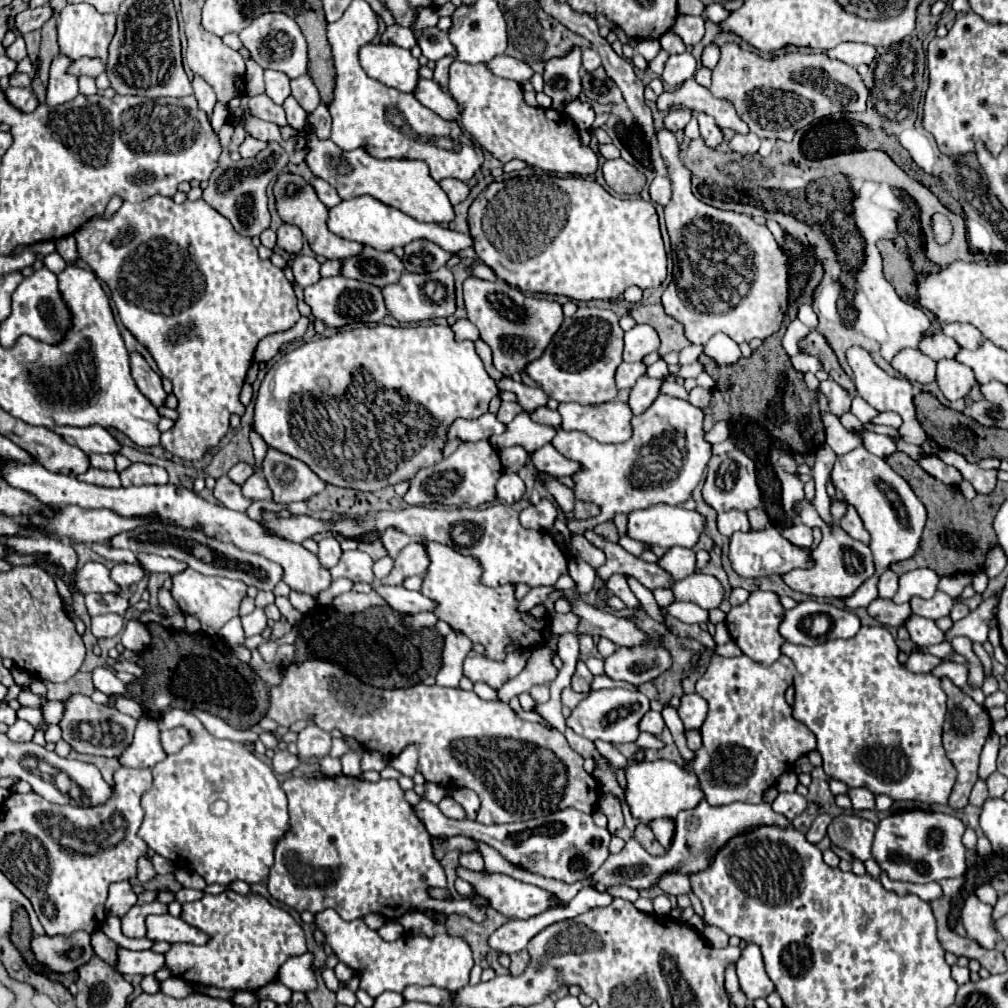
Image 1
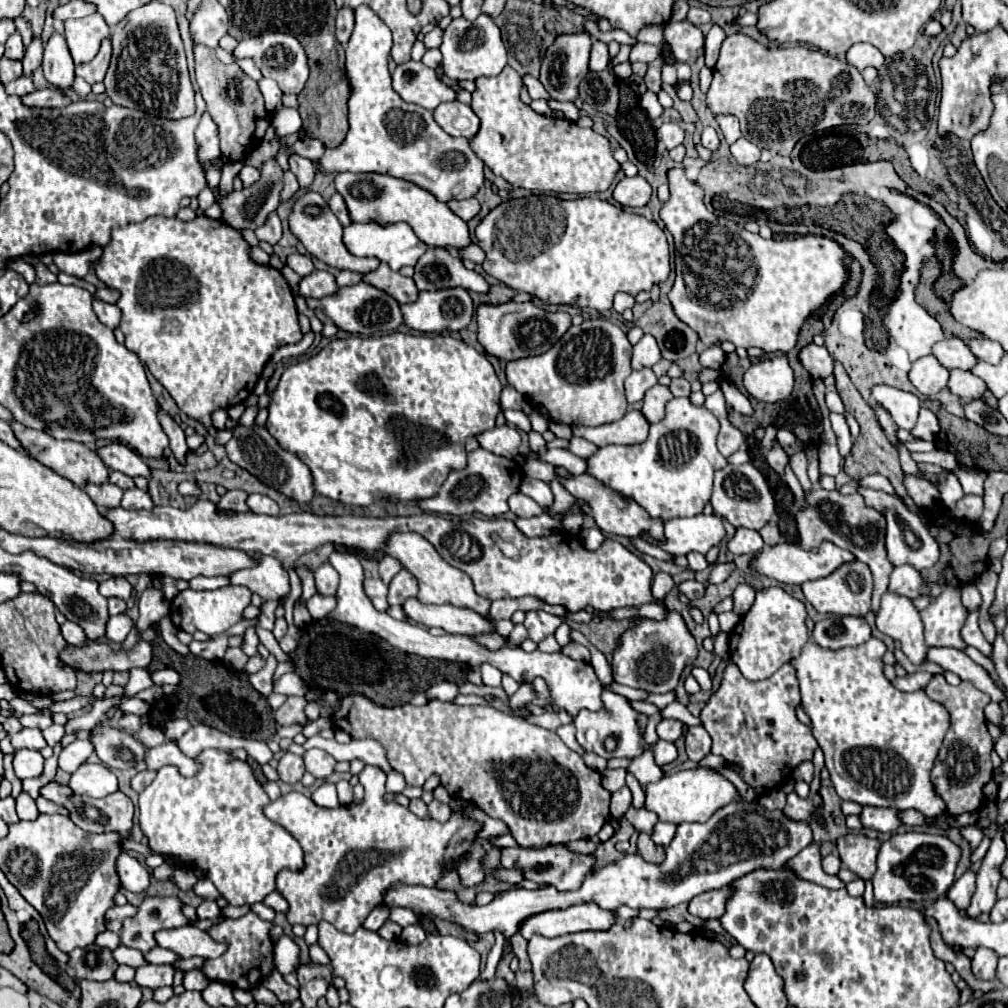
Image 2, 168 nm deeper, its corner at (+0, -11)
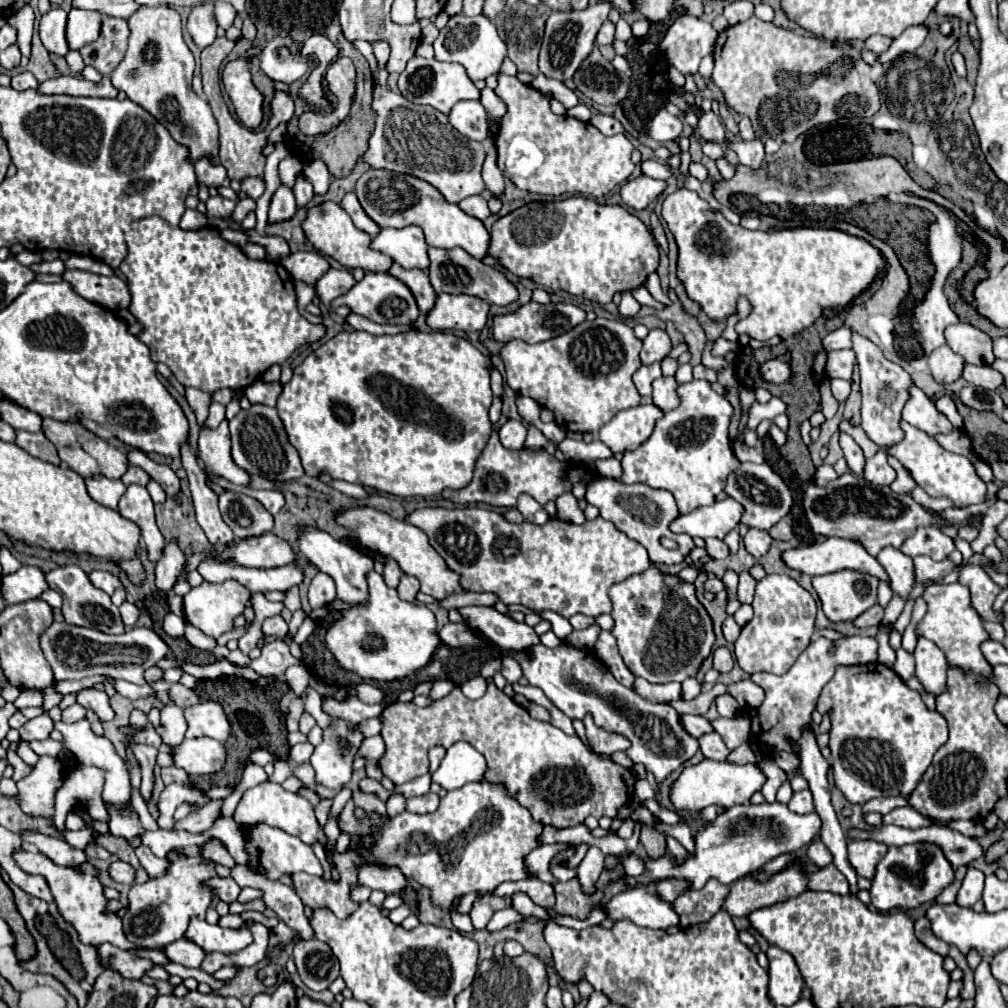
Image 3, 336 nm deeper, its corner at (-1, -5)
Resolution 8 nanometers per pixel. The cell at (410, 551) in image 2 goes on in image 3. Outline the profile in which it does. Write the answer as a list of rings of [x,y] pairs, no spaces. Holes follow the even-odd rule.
[[[370,507],[348,509],[342,515],[338,515],[336,521],[340,525],[356,531],[360,543],[364,547],[368,547],[370,551],[376,551],[384,557],[392,557],[394,561],[398,561],[398,565],[404,573],[408,573],[420,581],[420,591],[426,595],[432,595],[436,601],[442,601],[444,597],[450,597],[452,593],[466,593],[464,589],[460,589],[460,577],[456,577],[456,573],[452,573],[452,569],[448,569],[448,565],[444,565],[444,559],[436,553],[436,549],[432,549],[426,533],[422,529],[418,529],[406,521],[394,519],[386,513],[380,513],[376,509],[370,509]]]

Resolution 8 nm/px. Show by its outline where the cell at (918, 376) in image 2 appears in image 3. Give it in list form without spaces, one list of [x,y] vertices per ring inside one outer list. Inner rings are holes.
[[[942,345],[938,349],[934,349],[928,355],[928,367],[932,371],[932,377],[936,383],[952,383],[962,375],[962,367],[964,367],[964,359],[956,353],[952,353],[950,347]]]

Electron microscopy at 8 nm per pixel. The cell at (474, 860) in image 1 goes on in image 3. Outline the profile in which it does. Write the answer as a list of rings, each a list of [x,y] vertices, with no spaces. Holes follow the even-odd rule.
[[[484,895],[480,899],[474,901],[472,905],[472,911],[470,911],[470,917],[472,917],[472,923],[476,929],[484,929],[486,923],[490,921],[490,917],[500,911],[500,909],[506,909],[508,907],[508,901],[502,899],[502,897],[496,897],[496,895]]]

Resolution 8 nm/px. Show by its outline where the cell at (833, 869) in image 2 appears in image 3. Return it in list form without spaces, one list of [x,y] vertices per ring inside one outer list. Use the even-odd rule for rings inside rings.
[[[822,841],[810,843],[810,847],[808,847],[808,851],[806,851],[806,857],[808,857],[808,861],[812,861],[812,865],[816,865],[816,867],[826,867],[826,865],[832,863],[832,853],[828,853],[828,849],[826,849],[826,845],[824,845]]]

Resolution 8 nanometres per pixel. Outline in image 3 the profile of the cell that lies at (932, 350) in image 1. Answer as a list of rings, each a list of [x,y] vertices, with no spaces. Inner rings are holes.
[[[968,323],[950,325],[944,331],[944,337],[946,337],[946,345],[954,353],[960,353],[960,357],[964,357],[966,363],[990,365],[994,361],[992,339],[984,331],[968,325]]]

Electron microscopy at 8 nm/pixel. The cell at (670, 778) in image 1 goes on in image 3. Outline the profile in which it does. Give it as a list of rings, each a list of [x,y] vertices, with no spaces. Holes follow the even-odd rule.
[[[704,759],[698,765],[684,767],[678,775],[678,779],[670,785],[670,801],[674,809],[682,811],[700,811],[708,805],[718,805],[718,807],[730,807],[730,805],[740,805],[748,803],[752,793],[760,791],[764,783],[764,775],[758,769],[758,765],[748,763],[748,765],[732,765],[724,761],[712,761]]]

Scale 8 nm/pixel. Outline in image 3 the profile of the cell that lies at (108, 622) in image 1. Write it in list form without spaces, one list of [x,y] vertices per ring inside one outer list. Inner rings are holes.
[[[122,603],[120,605],[120,615],[122,615],[122,621],[124,621],[124,627],[126,629],[132,629],[134,627],[134,623],[138,621],[138,617],[140,617],[140,611],[138,611],[138,607],[134,605],[134,603]]]

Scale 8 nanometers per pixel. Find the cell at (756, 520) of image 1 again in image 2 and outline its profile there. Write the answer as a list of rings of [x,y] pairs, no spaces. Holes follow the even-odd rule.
[[[777,519],[769,521],[759,533],[761,533],[765,545],[777,545],[781,541],[781,533],[779,533],[779,527],[777,527]]]

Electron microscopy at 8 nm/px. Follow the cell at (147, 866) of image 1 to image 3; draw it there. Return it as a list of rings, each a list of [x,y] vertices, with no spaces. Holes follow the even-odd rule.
[[[122,859],[112,861],[112,863],[110,863],[108,873],[110,873],[110,877],[112,877],[114,881],[118,881],[118,883],[134,885],[134,879],[136,879],[136,869],[134,869],[130,863],[122,861]]]

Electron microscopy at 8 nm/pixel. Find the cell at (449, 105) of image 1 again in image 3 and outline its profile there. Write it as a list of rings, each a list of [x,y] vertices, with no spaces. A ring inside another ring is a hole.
[[[458,101],[448,113],[450,125],[474,141],[488,137],[488,115],[480,101]]]

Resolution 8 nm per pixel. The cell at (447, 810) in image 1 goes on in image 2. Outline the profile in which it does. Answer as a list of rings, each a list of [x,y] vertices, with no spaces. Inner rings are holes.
[[[433,799],[427,805],[427,809],[429,809],[429,817],[435,819],[435,821],[441,821],[443,823],[443,821],[447,821],[451,817],[451,807],[445,805],[445,803],[441,803],[441,801],[437,801],[437,799]]]

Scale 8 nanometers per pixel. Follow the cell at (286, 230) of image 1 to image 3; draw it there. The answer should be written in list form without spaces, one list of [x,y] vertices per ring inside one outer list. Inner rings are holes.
[[[316,251],[290,253],[282,259],[282,265],[296,281],[304,281],[308,285],[314,285],[330,269],[328,261]]]

